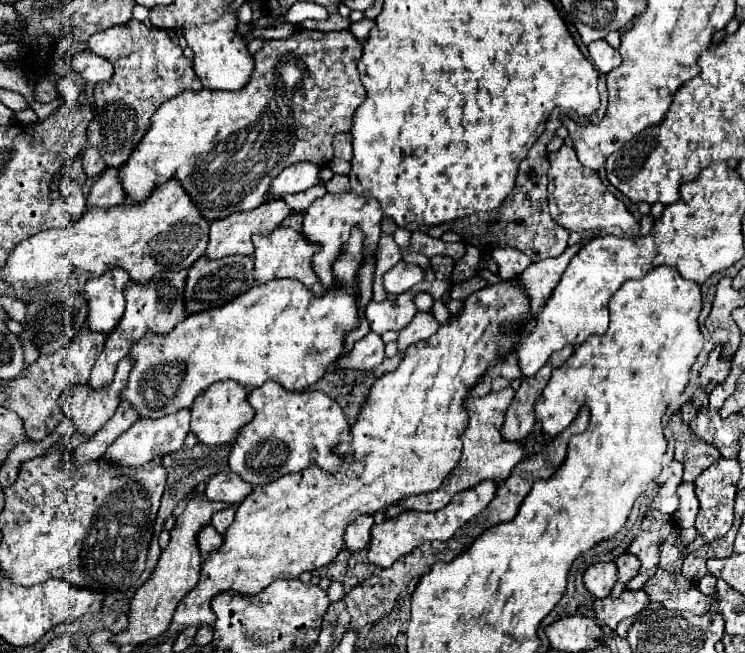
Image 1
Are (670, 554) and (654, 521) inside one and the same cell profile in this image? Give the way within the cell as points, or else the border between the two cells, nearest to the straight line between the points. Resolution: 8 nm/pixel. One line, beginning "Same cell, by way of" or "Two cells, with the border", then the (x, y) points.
Two cells, with the border (643, 590), (645, 583), (657, 572), (660, 563), (661, 545), (671, 536)

